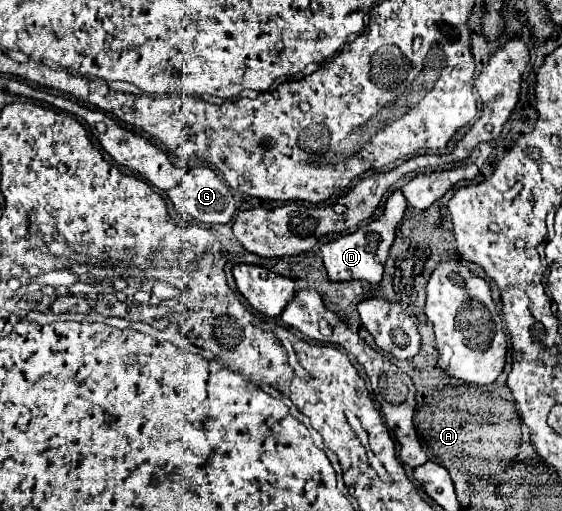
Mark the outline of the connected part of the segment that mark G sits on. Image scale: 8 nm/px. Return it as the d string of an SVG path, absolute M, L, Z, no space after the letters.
M206 165L188 169L184 179L180 181L180 185L176 185L168 191L168 198L183 221L188 223L190 218L196 223L204 225L226 224L234 219L234 213L236 213L230 187L216 175L214 169L210 169Z

